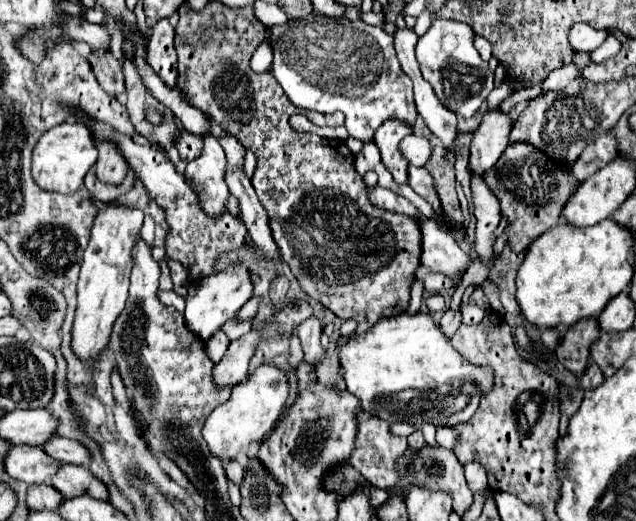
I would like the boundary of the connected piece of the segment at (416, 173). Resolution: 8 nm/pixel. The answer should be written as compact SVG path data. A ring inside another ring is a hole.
M409 166L409 178L407 178L409 186L421 194L427 202L431 202L431 206L435 208L437 214L441 214L441 204L439 204L439 198L435 194L435 188L433 188L433 180L431 180L431 174L425 170L425 168L417 168L417 166Z

